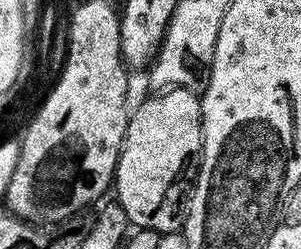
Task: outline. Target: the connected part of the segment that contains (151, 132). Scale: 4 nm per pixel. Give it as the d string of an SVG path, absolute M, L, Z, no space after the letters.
M170 88L148 97L131 109L125 138L121 144L120 156L114 181L115 203L126 210L129 225L154 230L158 233L179 232L184 226L184 213L188 211L188 197L200 168L200 152L204 148L202 138L202 110L200 96L185 88Z

